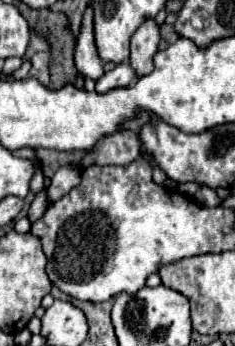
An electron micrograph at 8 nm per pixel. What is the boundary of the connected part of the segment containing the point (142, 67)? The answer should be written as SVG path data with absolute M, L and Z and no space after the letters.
M149 17L131 37L131 57L129 63L137 71L137 75L147 75L153 69L153 57L159 49L159 25L153 17Z

